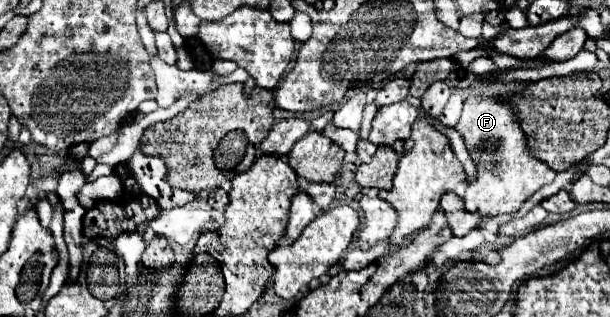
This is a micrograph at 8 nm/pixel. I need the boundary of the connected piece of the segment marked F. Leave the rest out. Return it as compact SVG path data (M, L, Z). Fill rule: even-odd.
M495 95L483 99L469 97L463 105L463 117L457 127L457 131L463 133L467 149L477 161L479 171L477 181L467 185L463 195L463 203L469 213L479 213L481 217L517 213L525 199L555 179L557 173L553 169L547 169L547 165L531 157L531 151L523 145L523 131L515 121L515 113L511 113L507 105L499 105ZM479 145L487 145L487 149L479 149Z

